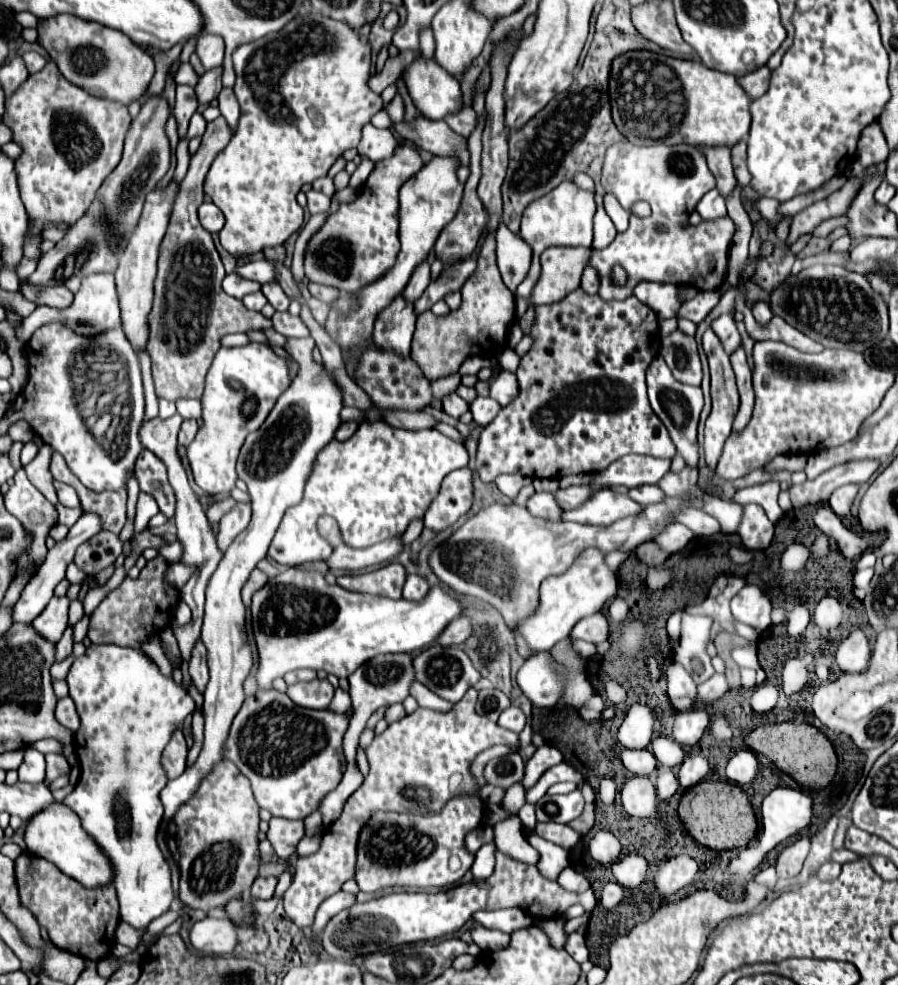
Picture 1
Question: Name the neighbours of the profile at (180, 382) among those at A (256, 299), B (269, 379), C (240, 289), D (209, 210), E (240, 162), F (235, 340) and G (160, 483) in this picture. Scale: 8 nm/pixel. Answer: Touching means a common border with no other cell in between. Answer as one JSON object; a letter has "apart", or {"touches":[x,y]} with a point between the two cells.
{"A":{"touches":[249,308]},"B":{"touches":[207,372]},"C":{"touches":[226,292]},"D":{"touches":[199,220]},"E":{"touches":[212,162]},"F":{"touches":[228,334]},"G":"apart"}

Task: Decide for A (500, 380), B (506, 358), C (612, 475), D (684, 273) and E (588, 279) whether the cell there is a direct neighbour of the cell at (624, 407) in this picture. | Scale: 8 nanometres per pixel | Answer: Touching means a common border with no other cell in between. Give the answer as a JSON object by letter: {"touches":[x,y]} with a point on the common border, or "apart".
{"A":{"touches":[518,389]},"B":{"touches":[518,364]},"C":{"touches":[637,454]},"D":{"touches":[613,299]},"E":{"touches":[587,292]}}

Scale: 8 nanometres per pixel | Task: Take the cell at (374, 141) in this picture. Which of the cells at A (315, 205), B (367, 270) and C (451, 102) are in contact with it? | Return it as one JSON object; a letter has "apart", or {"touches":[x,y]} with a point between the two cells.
{"A":"apart","B":{"touches":[390,156]},"C":"apart"}

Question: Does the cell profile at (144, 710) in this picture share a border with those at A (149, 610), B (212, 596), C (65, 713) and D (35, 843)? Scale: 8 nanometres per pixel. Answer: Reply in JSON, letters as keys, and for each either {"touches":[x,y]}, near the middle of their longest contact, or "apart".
{"A":{"touches":[118,644]},"B":{"touches":[161,801]},"C":{"touches":[76,711]},"D":{"touches":[92,837]}}

